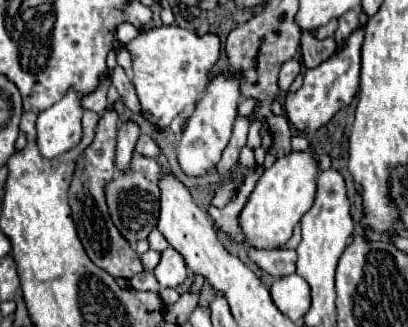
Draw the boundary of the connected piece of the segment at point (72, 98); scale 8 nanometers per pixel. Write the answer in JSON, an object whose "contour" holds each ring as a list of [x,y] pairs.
{"contour":[[[68,91],[56,105],[38,115],[36,145],[44,159],[54,159],[80,143],[80,117],[84,113],[80,101],[76,91]]]}

